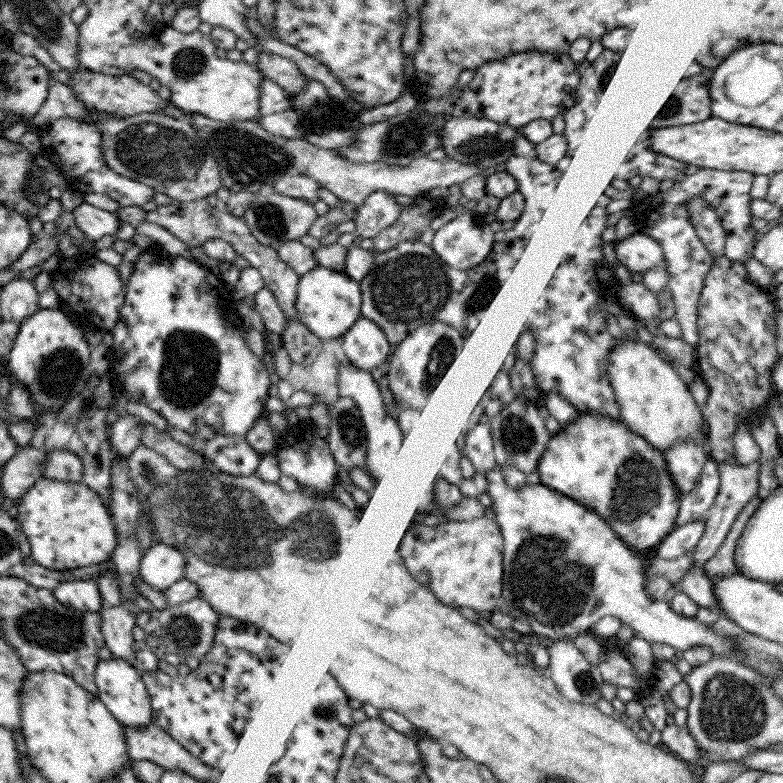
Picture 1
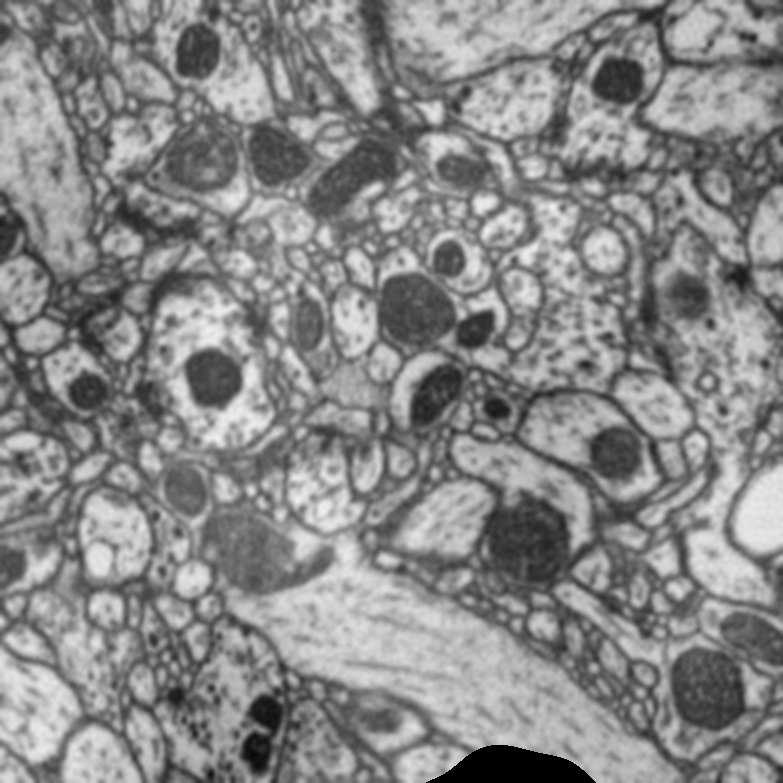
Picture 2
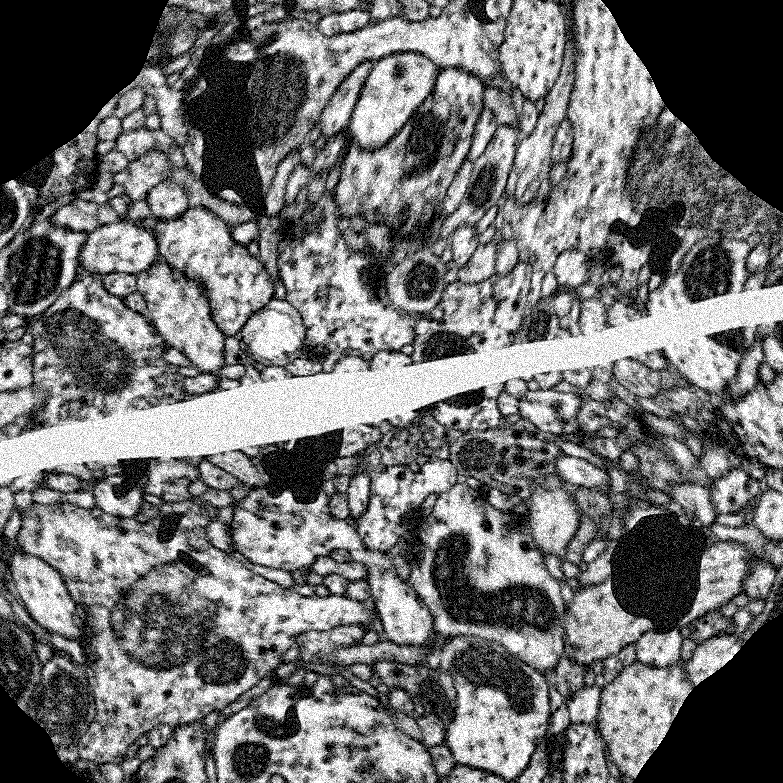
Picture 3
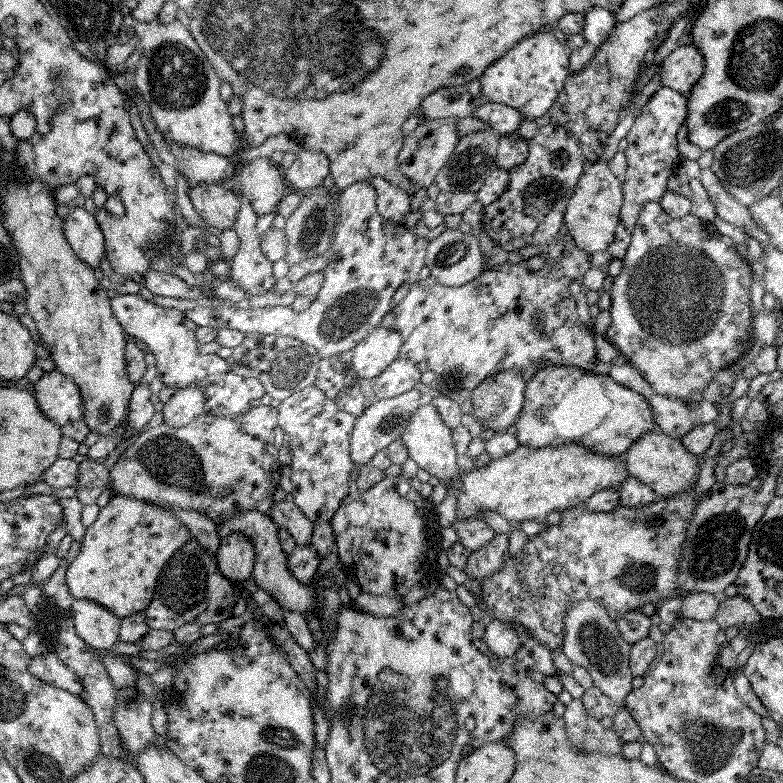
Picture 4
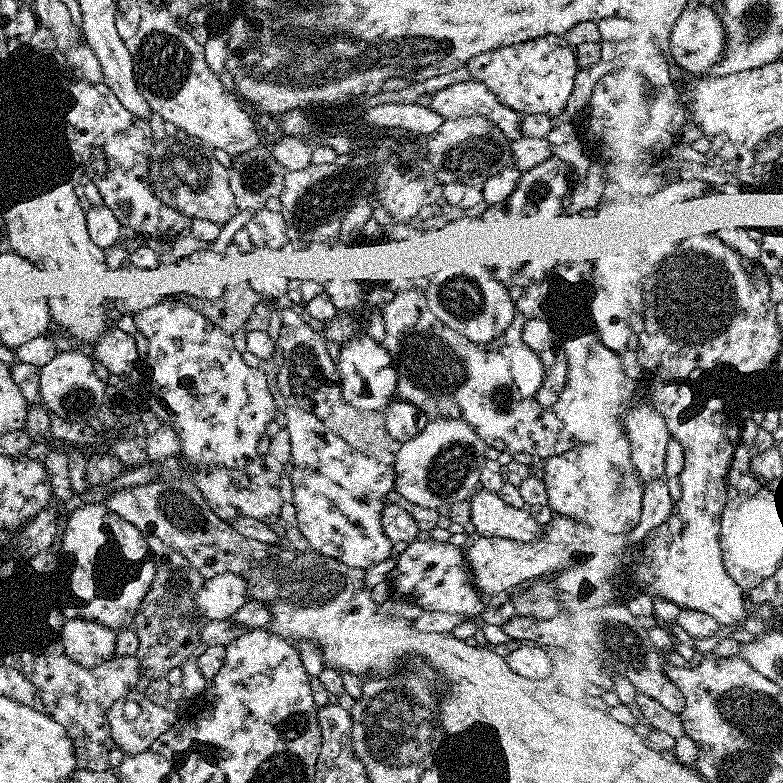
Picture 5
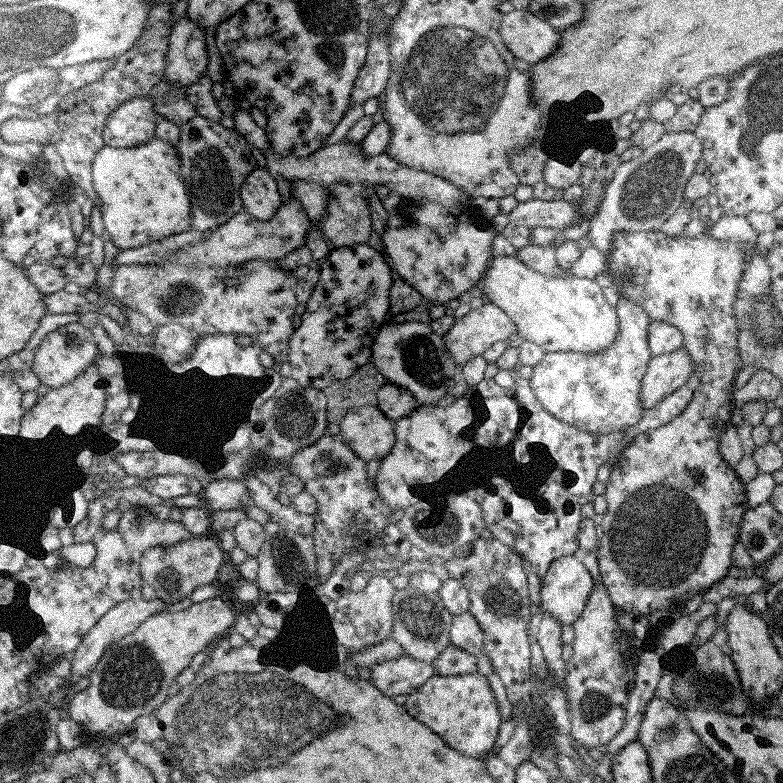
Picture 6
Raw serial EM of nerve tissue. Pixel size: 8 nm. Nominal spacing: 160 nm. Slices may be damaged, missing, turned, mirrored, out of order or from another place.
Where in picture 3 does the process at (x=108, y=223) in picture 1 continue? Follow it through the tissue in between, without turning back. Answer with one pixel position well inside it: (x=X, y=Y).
(x=773, y=518)

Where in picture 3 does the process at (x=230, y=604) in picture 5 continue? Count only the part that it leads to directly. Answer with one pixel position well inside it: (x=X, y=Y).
(x=286, y=528)

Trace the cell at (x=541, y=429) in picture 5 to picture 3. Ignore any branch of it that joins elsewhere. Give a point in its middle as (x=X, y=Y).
(x=345, y=312)

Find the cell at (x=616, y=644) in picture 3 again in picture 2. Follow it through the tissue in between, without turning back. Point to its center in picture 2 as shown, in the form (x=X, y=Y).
(x=15, y=118)

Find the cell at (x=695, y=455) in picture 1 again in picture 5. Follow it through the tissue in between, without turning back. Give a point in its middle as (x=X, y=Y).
(x=656, y=506)

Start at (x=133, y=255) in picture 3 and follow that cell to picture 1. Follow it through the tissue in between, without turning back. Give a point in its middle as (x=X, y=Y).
(x=656, y=404)

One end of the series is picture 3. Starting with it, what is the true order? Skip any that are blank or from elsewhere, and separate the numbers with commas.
3, 4, 6, 5, 2, 1

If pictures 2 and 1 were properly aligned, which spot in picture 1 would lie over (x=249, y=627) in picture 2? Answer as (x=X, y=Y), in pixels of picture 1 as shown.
(x=258, y=611)

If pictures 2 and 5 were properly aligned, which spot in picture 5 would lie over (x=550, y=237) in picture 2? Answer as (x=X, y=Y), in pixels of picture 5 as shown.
(x=571, y=265)

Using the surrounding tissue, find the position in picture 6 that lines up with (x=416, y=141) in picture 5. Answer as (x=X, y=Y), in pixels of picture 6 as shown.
(x=373, y=634)

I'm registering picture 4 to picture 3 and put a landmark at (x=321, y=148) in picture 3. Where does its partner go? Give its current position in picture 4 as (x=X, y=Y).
(x=603, y=274)

